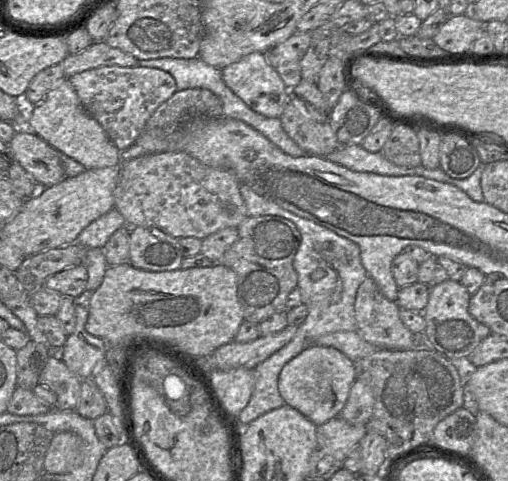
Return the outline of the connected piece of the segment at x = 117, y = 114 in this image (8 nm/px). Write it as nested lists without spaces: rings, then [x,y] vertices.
[[[103,66],[74,74],[68,79],[86,111],[101,124],[120,151],[125,151],[136,141],[154,111],[177,91],[170,73],[141,66]]]

